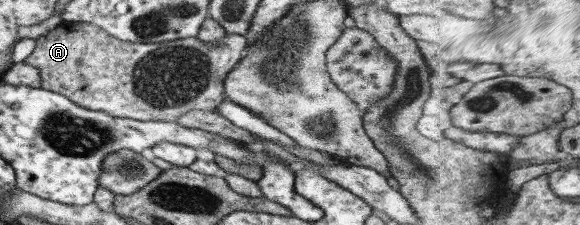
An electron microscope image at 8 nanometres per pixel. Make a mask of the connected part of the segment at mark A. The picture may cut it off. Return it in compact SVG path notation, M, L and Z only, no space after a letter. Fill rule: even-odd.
M63 20L34 41L33 51L22 61L39 71L37 86L62 94L84 109L140 121L175 121L190 110L215 110L226 99L222 85L225 75L243 57L246 48L246 38L240 34L224 34L211 42L203 42L195 36L165 42L132 43L120 41L89 23Z

